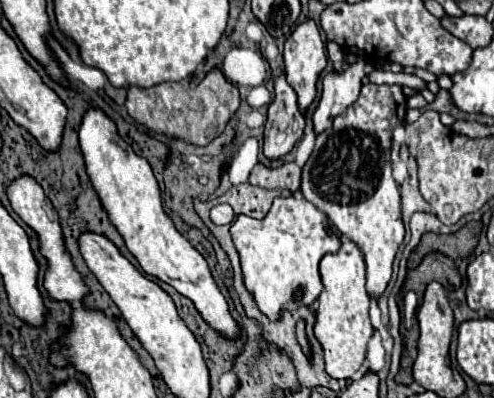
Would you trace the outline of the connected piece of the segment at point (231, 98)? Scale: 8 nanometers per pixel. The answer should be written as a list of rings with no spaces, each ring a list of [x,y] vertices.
[[[213,69],[197,87],[189,87],[183,83],[161,83],[149,89],[129,87],[127,95],[127,113],[149,131],[165,133],[167,137],[181,139],[191,145],[207,145],[217,135],[223,133],[225,123],[239,107],[239,91],[233,83],[229,83],[219,69]]]

